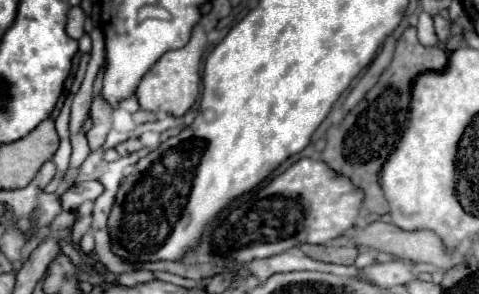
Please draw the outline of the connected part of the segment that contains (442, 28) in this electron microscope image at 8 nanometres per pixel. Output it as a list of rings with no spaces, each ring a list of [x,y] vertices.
[[[435,16],[433,20],[435,20],[435,32],[437,32],[439,40],[445,44],[447,38],[449,38],[449,34],[451,34],[451,22],[445,20],[445,18],[441,18],[441,16]]]

